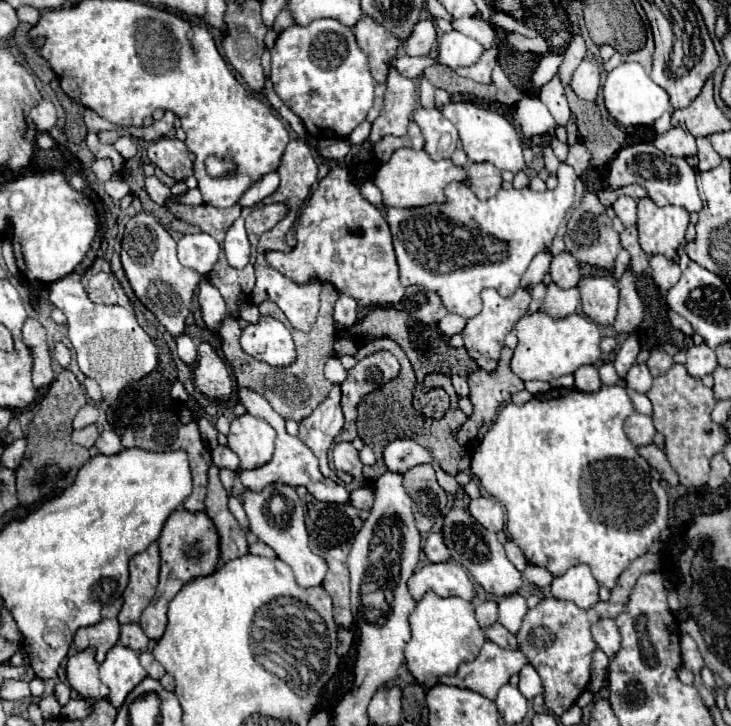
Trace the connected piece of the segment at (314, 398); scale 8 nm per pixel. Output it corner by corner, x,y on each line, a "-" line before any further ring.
323,284
321,308
319,308
317,322
315,322
313,330
309,330
309,332
291,330
295,346
297,346
297,360
291,366
283,366
283,368
273,368
273,366
263,364
263,362
251,358
249,354
245,354
239,346
239,324
233,322
231,316
227,316
223,320
219,336
223,340
223,354
229,360
229,364
233,366
233,374
237,384
243,388
249,388
253,392
259,392
265,400
269,400
269,404
285,420
295,420
295,422
305,420
327,398
327,394
331,390
331,382
323,376
323,366
325,366
327,358
335,356
335,352
333,352
333,342
335,342
333,306
335,306
337,298
339,298
337,290
329,284

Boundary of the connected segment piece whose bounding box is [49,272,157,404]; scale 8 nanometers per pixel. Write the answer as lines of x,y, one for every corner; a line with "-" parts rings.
73,272
53,282
49,286
51,302
67,316
69,340
77,352
81,372
87,378
97,380
103,392
103,402
113,404
127,384
141,380
157,366
157,348
129,310
117,304
105,306
91,302
81,286
81,276
83,272

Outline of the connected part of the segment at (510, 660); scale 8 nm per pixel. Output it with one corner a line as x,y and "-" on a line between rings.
487,640
481,654
473,662
461,664
455,676
443,676
439,682
467,688
495,700
499,688
505,686
513,674
519,674
525,664
527,660
519,650
505,650

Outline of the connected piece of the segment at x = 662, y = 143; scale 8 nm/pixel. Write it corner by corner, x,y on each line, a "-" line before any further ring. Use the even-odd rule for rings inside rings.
671,128
669,132
661,134
655,138
655,146
665,152
667,156
695,156
697,154
697,146
695,146
695,138
685,132
683,128

